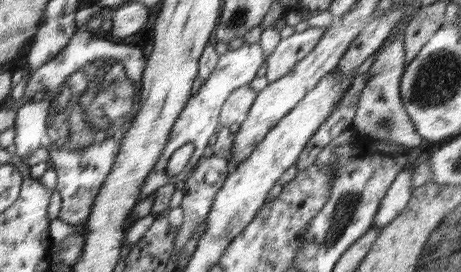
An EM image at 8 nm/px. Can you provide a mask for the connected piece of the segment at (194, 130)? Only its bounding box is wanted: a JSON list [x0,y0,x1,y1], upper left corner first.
[140,43,264,201]

